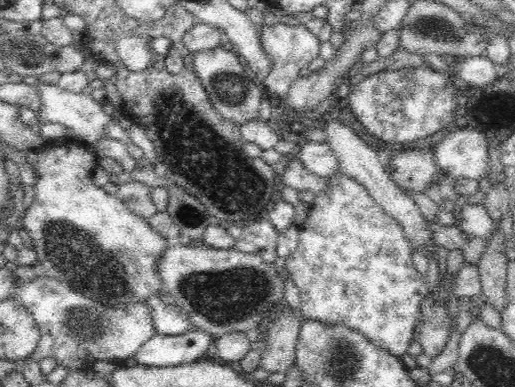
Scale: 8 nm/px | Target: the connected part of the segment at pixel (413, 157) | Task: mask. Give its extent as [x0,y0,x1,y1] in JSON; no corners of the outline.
[384,150,441,193]

